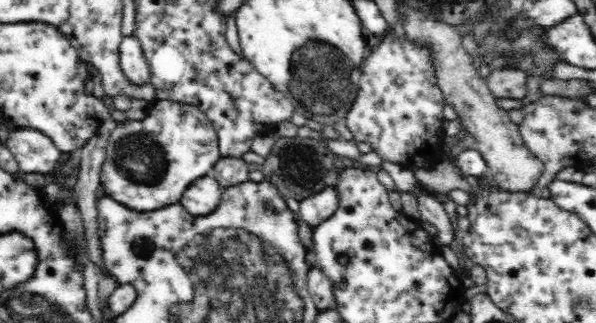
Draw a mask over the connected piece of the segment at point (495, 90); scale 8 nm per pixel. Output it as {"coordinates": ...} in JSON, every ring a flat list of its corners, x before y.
{"coordinates":[[498,69,488,75,486,82,491,94,498,99,519,99,526,95,528,75,520,69]]}

